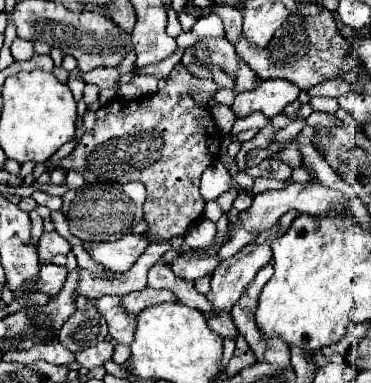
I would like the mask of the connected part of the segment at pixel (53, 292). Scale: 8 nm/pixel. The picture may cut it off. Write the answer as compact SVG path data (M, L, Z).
M45 264L41 266L41 274L35 284L29 284L27 290L41 290L49 296L57 296L67 280L67 268L65 266L55 266L55 264Z

